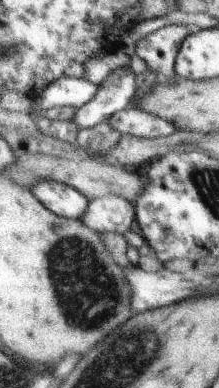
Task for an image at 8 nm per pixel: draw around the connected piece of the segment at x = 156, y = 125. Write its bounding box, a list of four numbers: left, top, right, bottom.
[106,107,177,138]

